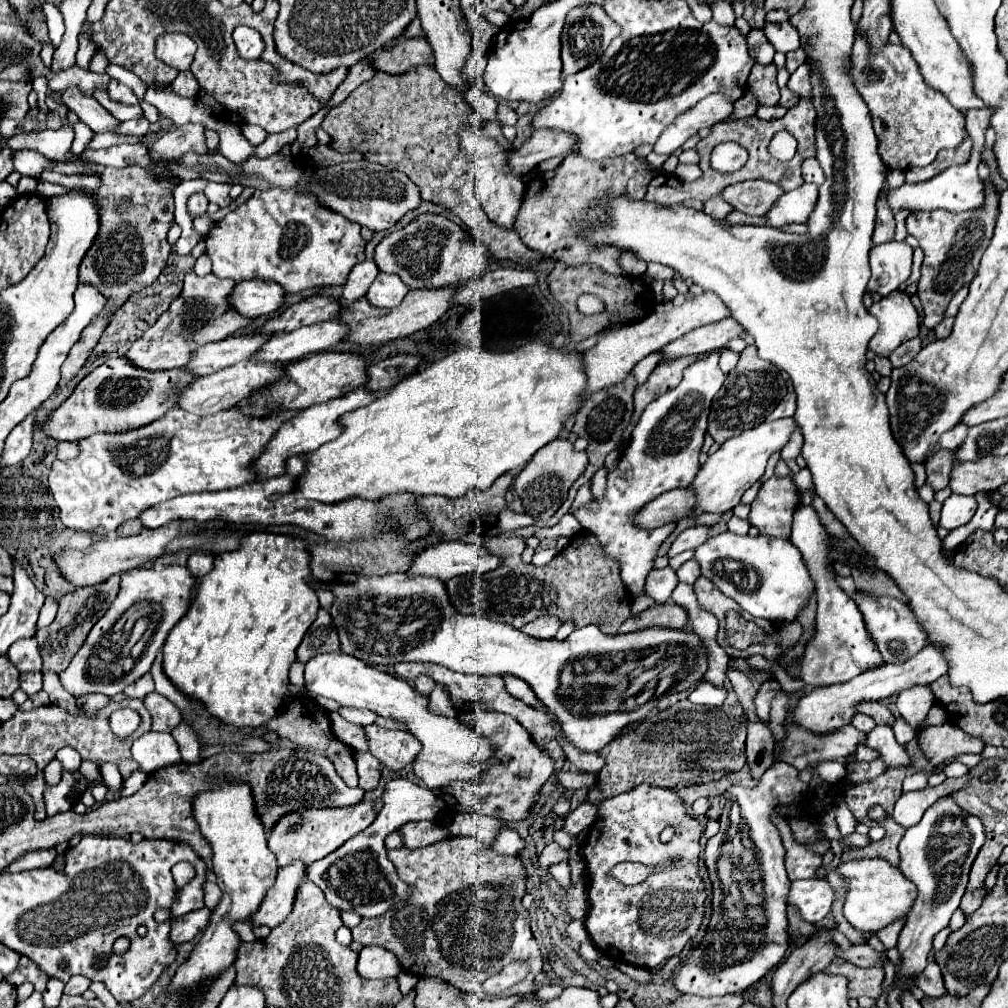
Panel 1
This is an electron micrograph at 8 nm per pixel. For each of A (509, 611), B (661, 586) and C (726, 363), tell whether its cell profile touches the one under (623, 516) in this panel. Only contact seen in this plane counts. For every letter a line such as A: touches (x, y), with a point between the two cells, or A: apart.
A: touches (611, 557)
B: touches (645, 579)
C: touches (718, 364)

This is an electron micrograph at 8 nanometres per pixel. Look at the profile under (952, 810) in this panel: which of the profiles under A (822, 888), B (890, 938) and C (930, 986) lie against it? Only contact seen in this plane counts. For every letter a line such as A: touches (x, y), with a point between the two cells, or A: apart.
A: apart
B: touches (899, 932)
C: touches (922, 969)

